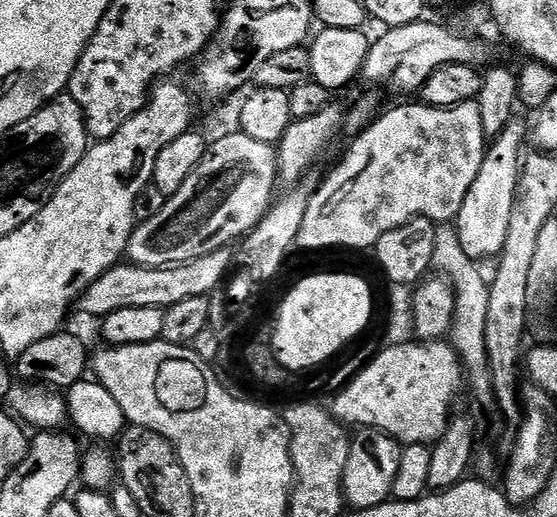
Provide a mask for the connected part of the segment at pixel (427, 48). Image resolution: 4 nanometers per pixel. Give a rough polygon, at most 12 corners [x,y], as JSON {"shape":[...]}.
{"shape":[[421,19],[385,28],[362,74],[415,94],[450,63],[484,67],[488,45]]}

